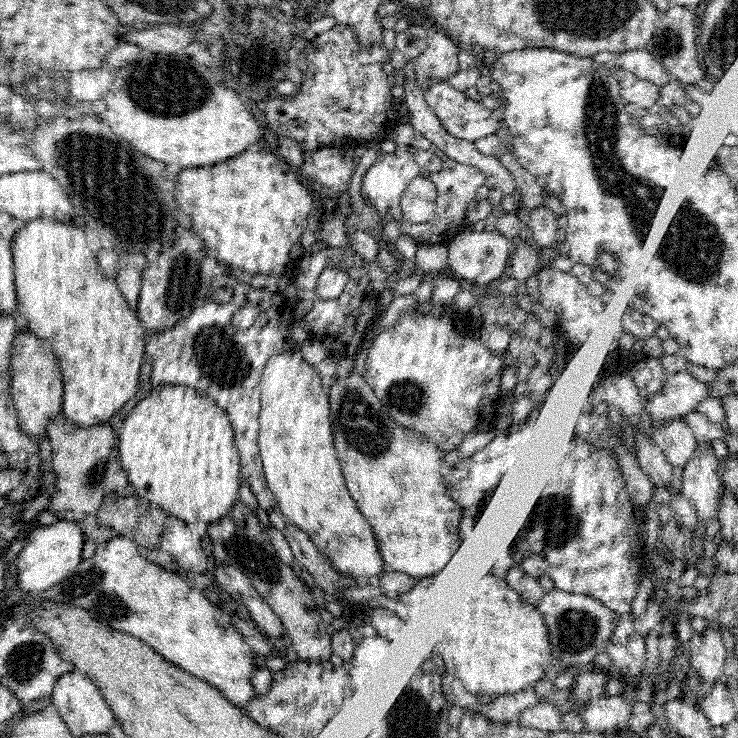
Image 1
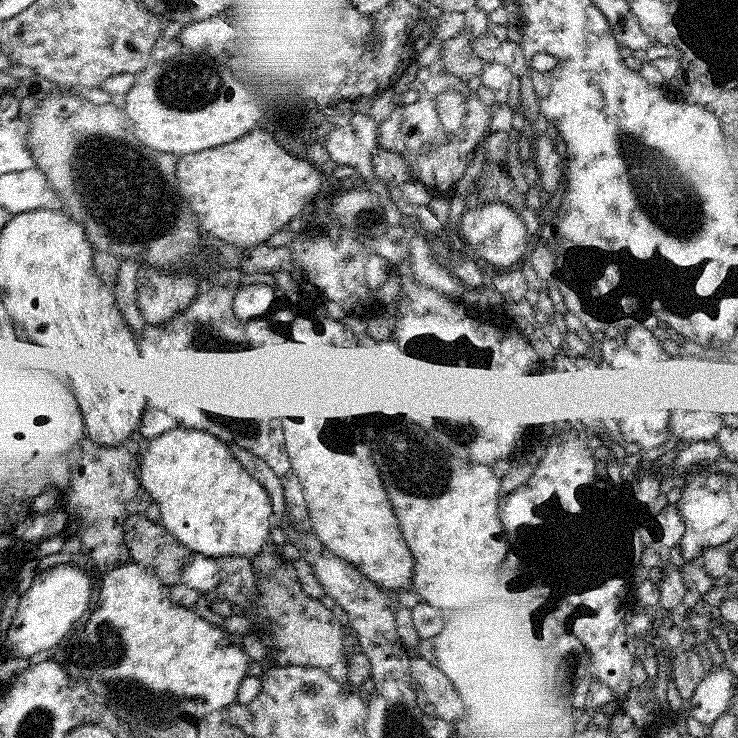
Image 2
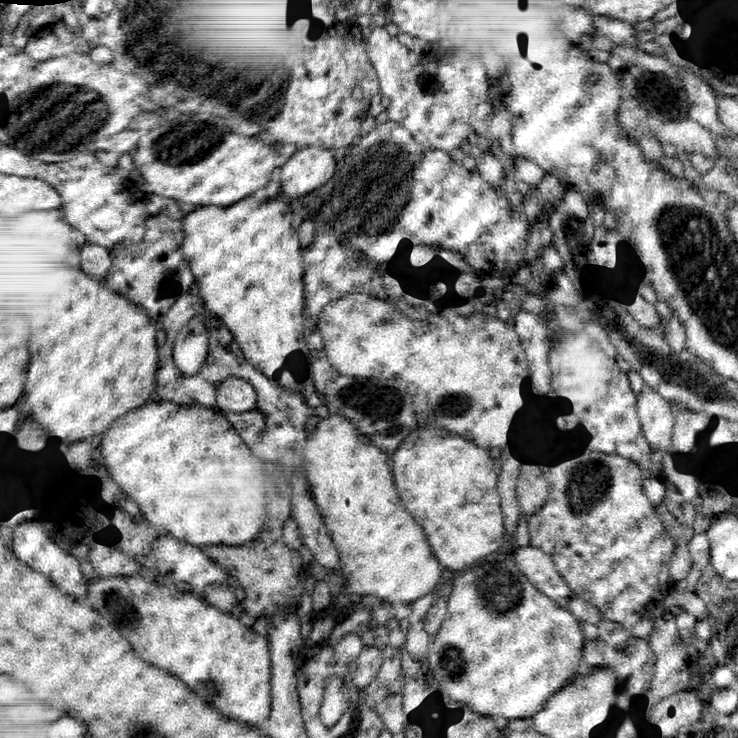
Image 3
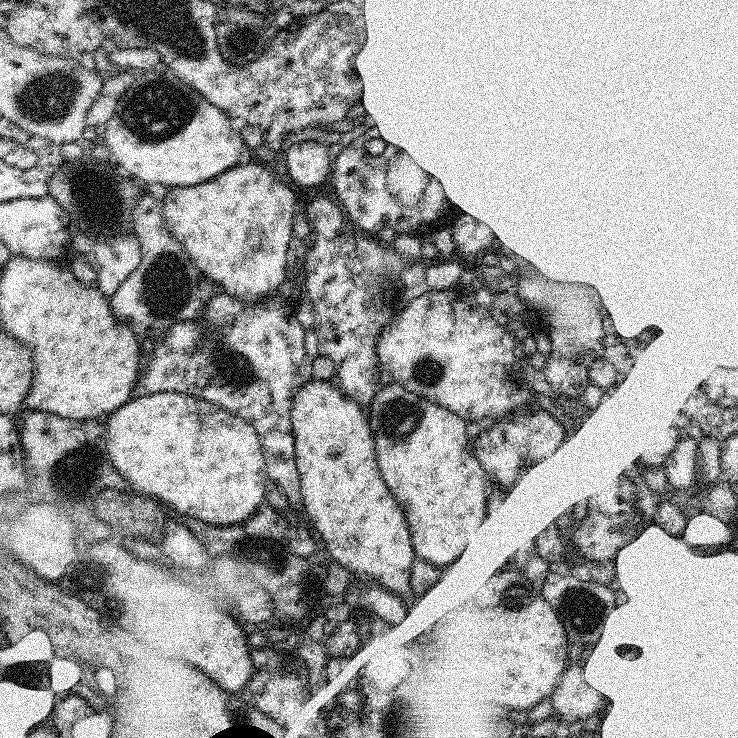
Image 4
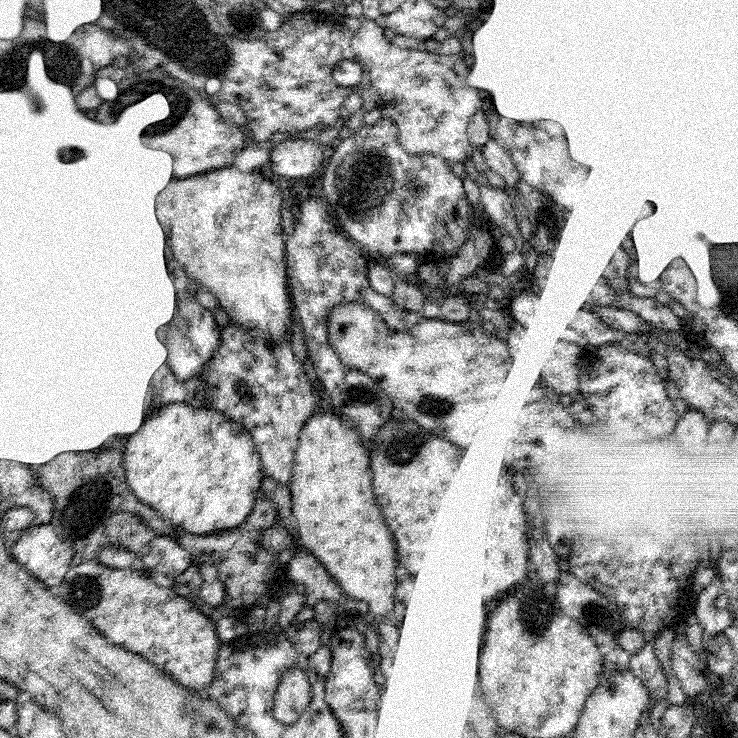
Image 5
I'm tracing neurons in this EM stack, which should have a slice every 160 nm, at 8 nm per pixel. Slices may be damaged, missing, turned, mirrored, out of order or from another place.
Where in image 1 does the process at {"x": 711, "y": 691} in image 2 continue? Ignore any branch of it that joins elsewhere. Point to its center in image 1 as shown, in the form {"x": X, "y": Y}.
{"x": 719, "y": 704}

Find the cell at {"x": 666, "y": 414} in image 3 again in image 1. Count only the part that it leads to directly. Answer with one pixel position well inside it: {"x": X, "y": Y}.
{"x": 680, "y": 442}

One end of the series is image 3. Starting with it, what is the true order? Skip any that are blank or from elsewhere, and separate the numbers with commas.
3, 5, 4, 1, 2

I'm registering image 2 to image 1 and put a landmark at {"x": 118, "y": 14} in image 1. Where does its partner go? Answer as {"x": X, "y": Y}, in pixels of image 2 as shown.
{"x": 146, "y": 23}

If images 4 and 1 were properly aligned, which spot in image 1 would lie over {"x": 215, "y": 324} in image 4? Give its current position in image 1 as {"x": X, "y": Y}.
{"x": 221, "y": 317}

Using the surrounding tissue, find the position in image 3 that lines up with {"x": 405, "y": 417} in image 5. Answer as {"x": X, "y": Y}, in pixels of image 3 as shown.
{"x": 421, "y": 408}

